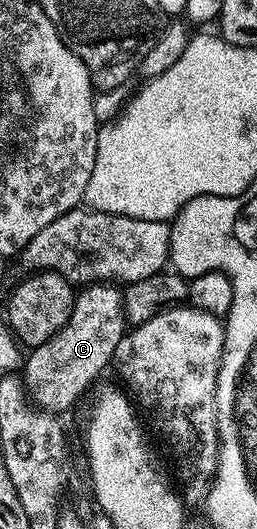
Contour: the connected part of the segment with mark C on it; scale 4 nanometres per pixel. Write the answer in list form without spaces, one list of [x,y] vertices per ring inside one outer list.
[[[112,284],[82,287],[76,293],[71,318],[67,318],[59,334],[24,357],[23,387],[34,408],[62,414],[108,364],[110,367],[114,363],[115,350],[127,331],[122,295],[122,289]]]

